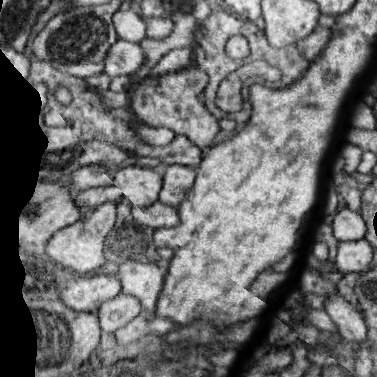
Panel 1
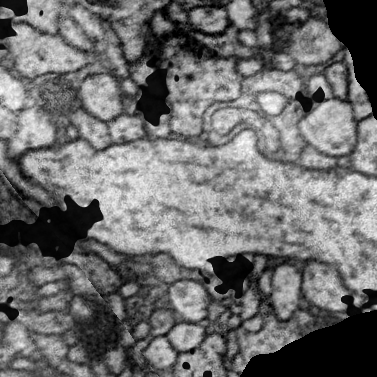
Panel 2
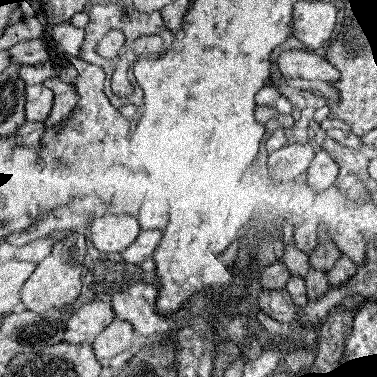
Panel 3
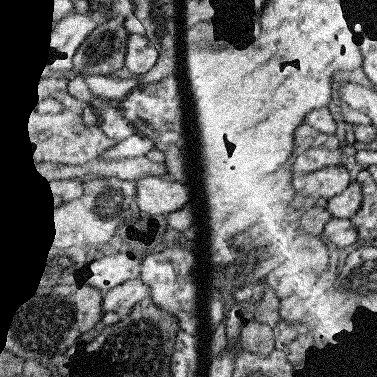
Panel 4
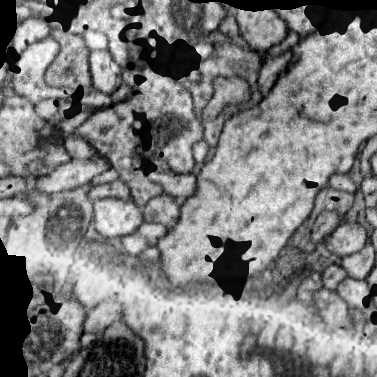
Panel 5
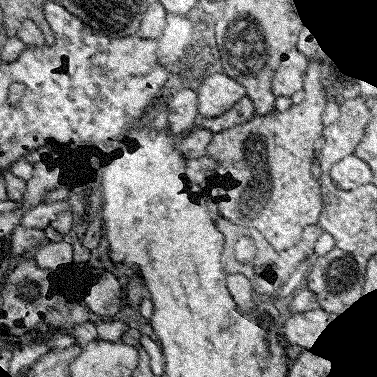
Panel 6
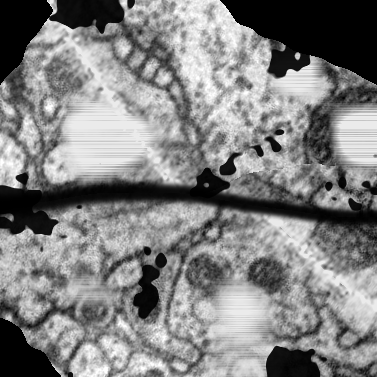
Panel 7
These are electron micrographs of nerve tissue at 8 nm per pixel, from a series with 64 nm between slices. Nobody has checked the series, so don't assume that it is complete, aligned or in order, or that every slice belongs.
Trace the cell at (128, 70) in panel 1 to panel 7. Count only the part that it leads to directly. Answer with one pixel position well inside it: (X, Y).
(248, 374)

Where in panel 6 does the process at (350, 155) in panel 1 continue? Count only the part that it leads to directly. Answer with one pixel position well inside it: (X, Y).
(84, 333)

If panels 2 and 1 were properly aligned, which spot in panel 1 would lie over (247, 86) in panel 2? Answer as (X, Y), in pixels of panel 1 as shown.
(204, 62)

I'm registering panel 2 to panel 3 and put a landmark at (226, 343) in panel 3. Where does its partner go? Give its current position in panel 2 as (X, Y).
(29, 251)

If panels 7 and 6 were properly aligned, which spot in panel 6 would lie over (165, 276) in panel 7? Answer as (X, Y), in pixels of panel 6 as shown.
(240, 243)

